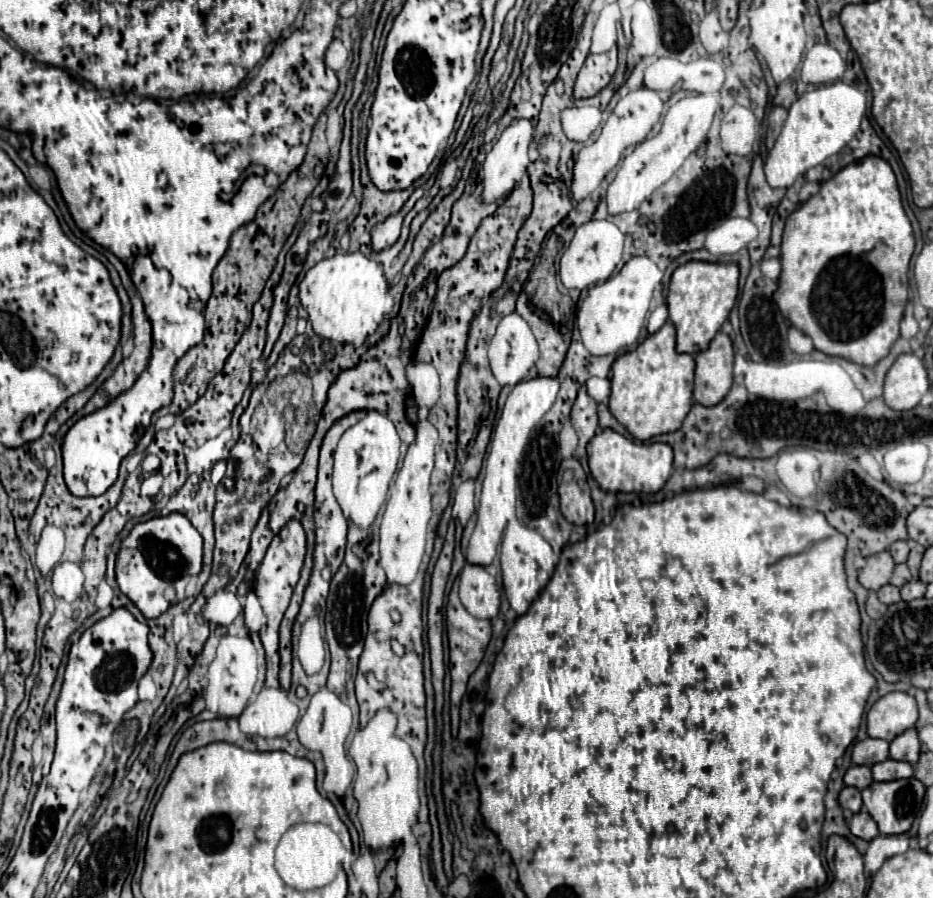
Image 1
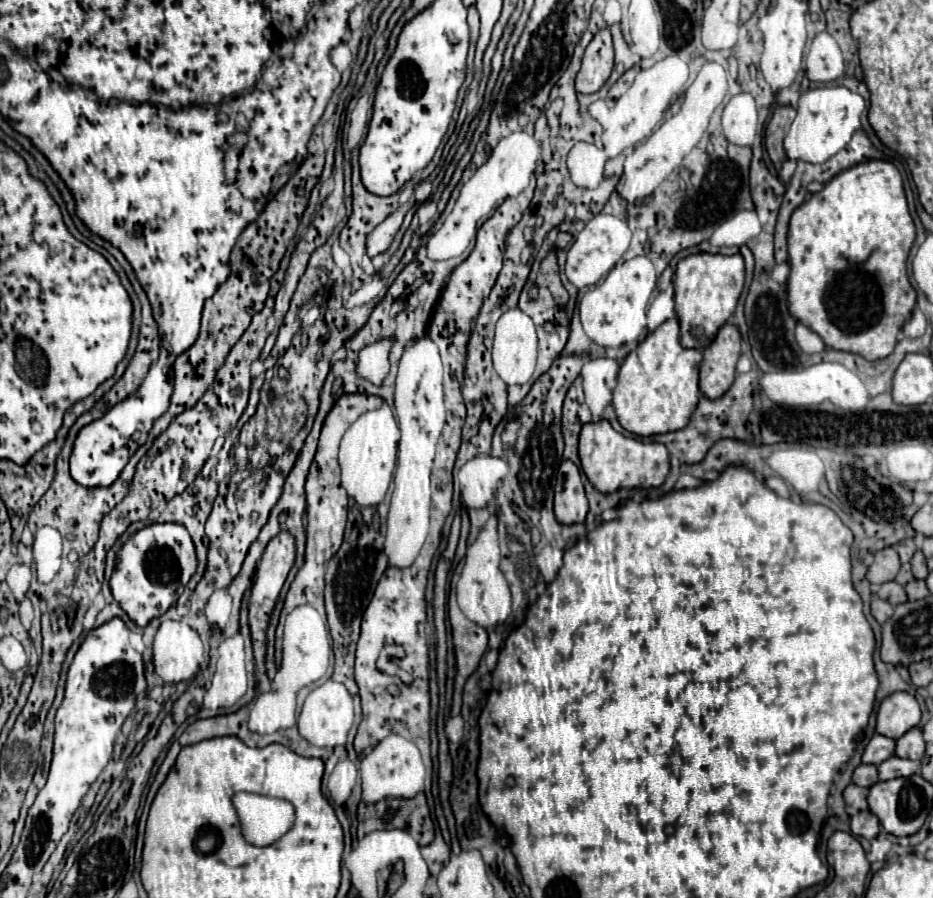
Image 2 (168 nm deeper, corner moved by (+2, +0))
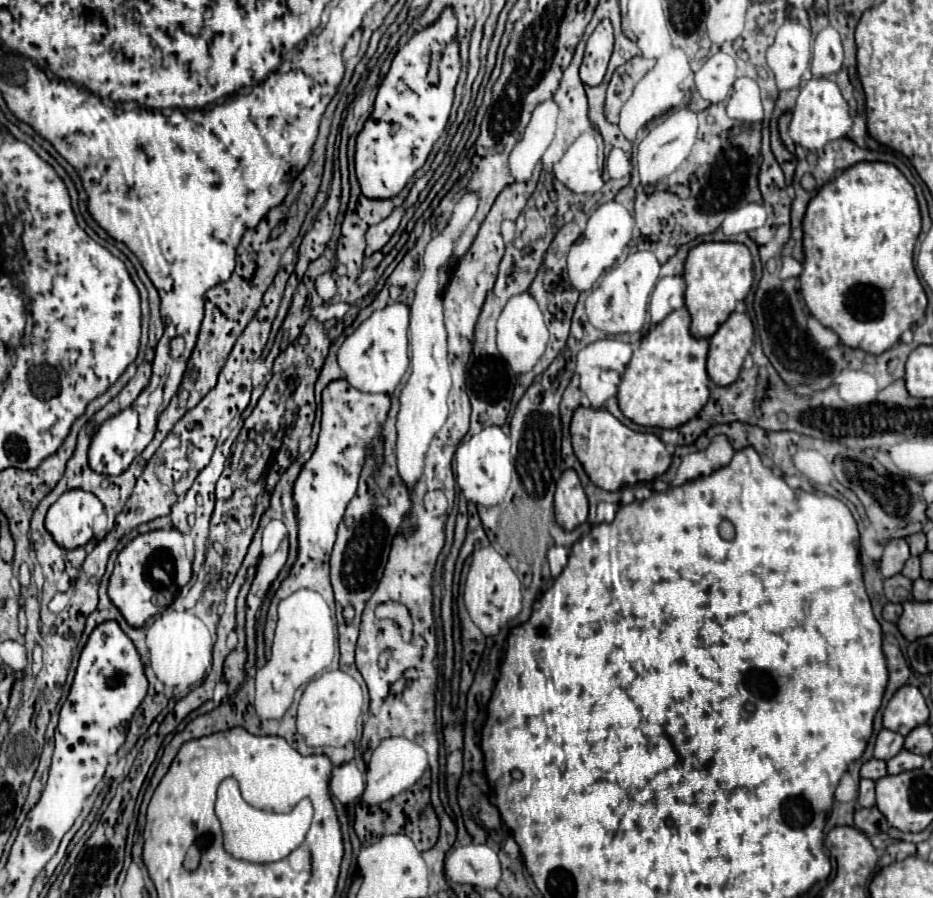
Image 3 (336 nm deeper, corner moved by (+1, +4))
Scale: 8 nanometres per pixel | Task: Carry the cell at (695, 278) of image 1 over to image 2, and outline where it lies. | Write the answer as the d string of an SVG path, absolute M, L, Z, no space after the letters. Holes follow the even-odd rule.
M696 253L680 259L678 269L674 273L674 301L676 301L676 317L680 321L680 343L688 349L706 349L716 337L718 329L734 313L742 287L744 287L742 255Z

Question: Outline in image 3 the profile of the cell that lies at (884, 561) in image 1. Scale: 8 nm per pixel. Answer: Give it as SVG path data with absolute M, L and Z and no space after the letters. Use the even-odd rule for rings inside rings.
M891 539L887 545L885 545L885 551L883 551L883 557L881 557L881 573L883 577L893 577L897 573L901 573L905 561L911 557L909 553L909 545L907 545L907 539Z

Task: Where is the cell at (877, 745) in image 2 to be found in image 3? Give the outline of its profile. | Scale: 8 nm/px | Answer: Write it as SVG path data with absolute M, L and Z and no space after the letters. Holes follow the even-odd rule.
M881 729L881 733L877 735L877 743L875 743L875 753L873 755L877 759L887 761L887 759L895 757L903 749L903 741L905 741L903 735L897 735L897 733L889 731L889 729Z

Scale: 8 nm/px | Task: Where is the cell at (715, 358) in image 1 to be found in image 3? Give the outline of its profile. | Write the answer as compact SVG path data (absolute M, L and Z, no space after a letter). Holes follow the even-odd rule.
M733 313L709 339L707 373L717 385L737 381L743 361L753 345L753 323L745 313Z

